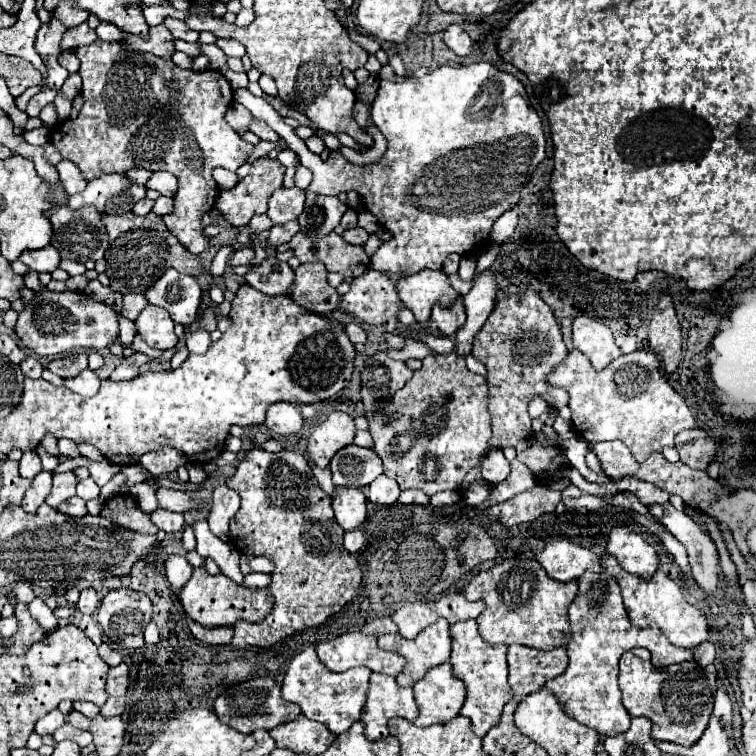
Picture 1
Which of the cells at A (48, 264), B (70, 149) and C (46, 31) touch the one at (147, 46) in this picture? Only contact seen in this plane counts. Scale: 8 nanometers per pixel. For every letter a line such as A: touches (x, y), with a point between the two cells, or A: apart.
A: apart
B: touches (142, 53)
C: apart

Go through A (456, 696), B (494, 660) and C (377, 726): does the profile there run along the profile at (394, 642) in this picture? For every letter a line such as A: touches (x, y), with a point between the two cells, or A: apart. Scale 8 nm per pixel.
A: touches (428, 670)
B: touches (450, 642)
C: touches (401, 685)

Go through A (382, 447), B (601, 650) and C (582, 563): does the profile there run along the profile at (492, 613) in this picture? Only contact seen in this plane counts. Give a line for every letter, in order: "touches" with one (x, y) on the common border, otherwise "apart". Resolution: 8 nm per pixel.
A: apart
B: touches (567, 612)
C: touches (549, 575)

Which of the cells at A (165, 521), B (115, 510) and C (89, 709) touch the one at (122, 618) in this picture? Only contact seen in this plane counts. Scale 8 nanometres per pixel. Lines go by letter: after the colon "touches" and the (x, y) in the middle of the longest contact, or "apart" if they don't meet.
A: apart
B: apart
C: apart

